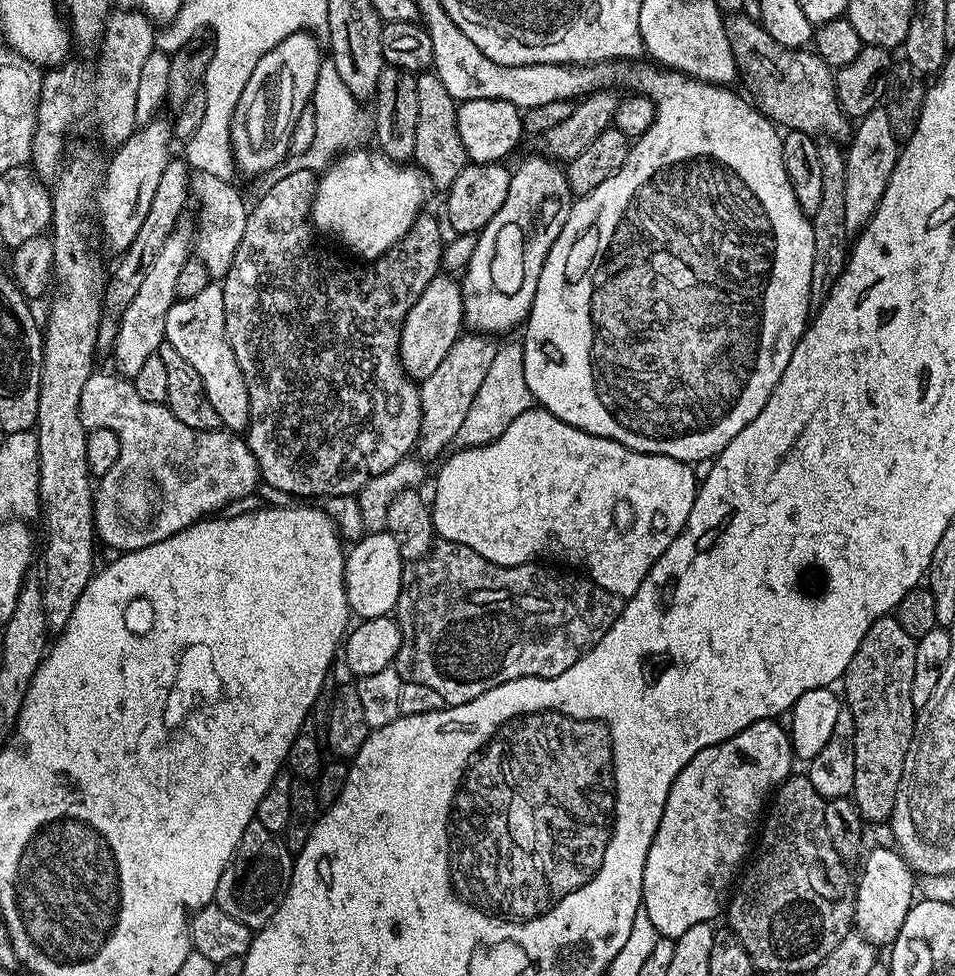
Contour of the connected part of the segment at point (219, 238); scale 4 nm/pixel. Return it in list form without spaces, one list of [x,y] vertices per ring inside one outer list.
[[[205,172],[193,175],[192,178],[192,196],[195,203],[196,200],[200,203],[200,224],[198,220],[194,228],[194,252],[212,278],[227,276],[246,230],[250,208],[247,203],[244,205],[236,186],[233,181],[214,178],[214,174]]]

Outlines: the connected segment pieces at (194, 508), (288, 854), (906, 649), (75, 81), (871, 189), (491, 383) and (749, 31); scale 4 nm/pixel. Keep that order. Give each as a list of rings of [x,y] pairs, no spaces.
[[[93,371],[92,376],[86,378],[86,395],[80,403],[80,417],[85,428],[109,428],[118,434],[118,462],[114,462],[114,466],[99,477],[94,492],[96,535],[103,547],[105,544],[108,548],[117,548],[115,551],[123,554],[154,546],[154,542],[162,542],[178,534],[178,530],[186,530],[186,526],[211,517],[243,496],[253,495],[257,491],[256,484],[261,483],[260,471],[243,435],[227,430],[194,430],[194,426],[178,422],[167,404],[143,400],[138,390],[134,390],[131,379],[120,374],[113,375]]]
[[[255,822],[248,824],[232,860],[222,870],[222,878],[218,878],[214,903],[247,928],[259,930],[266,927],[292,885],[293,863],[293,853],[277,833]]]
[[[895,615],[878,616],[866,630],[842,677],[846,707],[854,714],[856,727],[854,782],[860,796],[858,807],[860,815],[868,822],[887,821],[894,810],[894,798],[902,778],[906,750],[910,750],[918,711],[912,701],[916,642],[902,626],[898,626]]]
[[[116,10],[109,15],[108,24],[104,28],[104,38],[98,45],[100,57],[96,65],[65,63],[56,66],[45,75],[44,85],[40,101],[36,107],[36,133],[32,143],[31,167],[37,176],[41,178],[55,177],[61,171],[66,160],[66,148],[64,152],[64,139],[71,128],[79,124],[89,124],[92,128],[100,128],[100,136],[111,146],[125,144],[138,125],[135,118],[135,98],[137,97],[138,78],[141,77],[141,67],[145,65],[153,49],[155,49],[155,36],[157,29],[153,21],[141,12],[131,10]]]
[[[878,106],[870,110],[870,114],[859,117],[857,126],[846,144],[846,230],[849,234],[858,234],[868,225],[870,218],[878,210],[878,202],[882,202],[882,194],[886,194],[886,186],[890,182],[890,174],[894,174],[898,141],[894,130],[890,130],[890,118],[886,118],[886,110]]]
[[[501,343],[494,354],[494,362],[490,362],[486,382],[478,386],[478,394],[474,394],[474,402],[470,402],[470,410],[466,418],[462,418],[462,426],[458,429],[455,443],[460,448],[477,448],[494,442],[502,434],[506,434],[506,426],[510,426],[510,422],[514,422],[518,414],[533,407],[533,404],[530,386],[526,386],[523,343]]]
[[[743,14],[729,15],[724,26],[726,38],[730,38],[730,50],[734,50],[739,75],[748,79],[755,103],[773,124],[784,130],[805,132],[813,138],[837,142],[849,139],[850,117],[838,102],[833,69],[823,64],[815,51],[787,48],[774,42],[759,20]]]

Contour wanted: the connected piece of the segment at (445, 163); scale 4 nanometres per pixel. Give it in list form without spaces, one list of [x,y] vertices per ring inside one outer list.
[[[429,70],[421,72],[416,76],[418,86],[418,138],[414,138],[414,164],[424,173],[424,179],[429,185],[432,184],[440,190],[446,190],[462,174],[462,170],[469,164],[466,146],[462,146],[462,138],[458,134],[458,118],[456,110],[458,100],[452,97],[450,89],[444,85],[444,80],[440,76],[435,76],[435,71]]]

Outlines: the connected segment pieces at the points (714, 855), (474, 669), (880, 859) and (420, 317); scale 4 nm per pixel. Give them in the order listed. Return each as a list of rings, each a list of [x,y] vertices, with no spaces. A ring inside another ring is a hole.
[[[771,719],[754,721],[734,734],[734,738],[694,754],[694,758],[682,766],[678,778],[674,778],[670,786],[670,794],[666,798],[654,842],[650,842],[642,874],[642,911],[650,914],[650,922],[654,922],[654,930],[658,930],[661,937],[681,936],[690,930],[690,926],[715,921],[719,912],[721,915],[726,897],[737,879],[736,867],[745,863],[744,855],[748,847],[749,852],[753,847],[762,813],[770,797],[793,775],[792,759],[794,753],[790,733],[777,726],[775,719]]]
[[[446,538],[437,539],[424,557],[404,565],[402,586],[394,613],[398,626],[402,630],[402,646],[398,657],[399,667],[406,673],[407,679],[422,682],[422,686],[430,686],[430,690],[442,694],[444,703],[448,706],[465,704],[486,694],[486,690],[494,690],[494,686],[502,686],[506,682],[514,682],[518,678],[530,678],[531,676],[554,678],[558,674],[562,674],[562,670],[570,670],[570,666],[574,666],[574,662],[578,662],[578,658],[586,655],[593,645],[600,641],[602,634],[606,634],[606,630],[610,630],[610,626],[614,626],[622,607],[621,597],[610,594],[610,590],[598,586],[593,580],[587,579],[583,575],[580,576],[567,576],[564,572],[543,568],[540,562],[521,562],[514,566],[506,566],[502,562],[482,558],[482,554],[476,552],[470,544],[450,542]]]
[[[876,846],[867,851],[870,864],[863,866],[856,882],[855,929],[877,948],[890,946],[898,936],[906,914],[916,898],[916,878],[899,851],[893,847]]]
[[[437,274],[422,290],[418,302],[410,306],[410,314],[406,314],[406,322],[400,331],[400,361],[404,373],[419,382],[430,378],[434,370],[446,358],[450,346],[462,334],[464,323],[464,299],[460,293],[460,280],[448,274]]]

